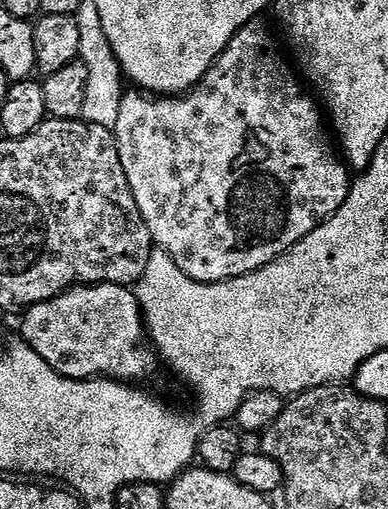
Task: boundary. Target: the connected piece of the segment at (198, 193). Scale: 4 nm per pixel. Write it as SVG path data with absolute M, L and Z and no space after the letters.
M262 21L244 25L244 29L240 29L236 37L232 37L224 53L220 53L214 66L210 67L202 80L189 91L177 97L155 99L146 93L134 94L138 95L123 94L120 101L120 117L116 117L116 125L112 129L112 138L120 153L120 165L124 167L124 177L128 179L132 197L142 215L144 225L150 230L151 240L172 257L172 261L187 277L195 279L197 283L227 283L230 279L251 275L261 267L275 263L304 237L308 237L308 233L312 233L319 225L332 218L344 205L350 192L351 172L337 154L334 156L330 152L330 143L322 132L324 119L321 112L318 113L313 101L302 92L301 85L290 76L290 71L286 68L286 63L282 60L269 29Z

